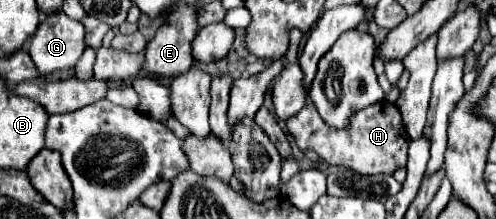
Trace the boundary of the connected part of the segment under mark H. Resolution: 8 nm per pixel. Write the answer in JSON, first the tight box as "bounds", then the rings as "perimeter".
{"bounds":[287,100,409,174],"perimeter":[[[383,100],[377,102],[361,112],[357,112],[351,120],[351,126],[345,130],[333,130],[329,128],[313,104],[305,104],[301,112],[287,120],[287,128],[291,136],[295,138],[297,146],[305,150],[313,150],[319,154],[321,160],[335,166],[351,168],[357,174],[393,174],[399,168],[405,168],[407,164],[407,148],[409,148],[409,134],[405,132],[401,114],[397,112],[397,106]]]}

